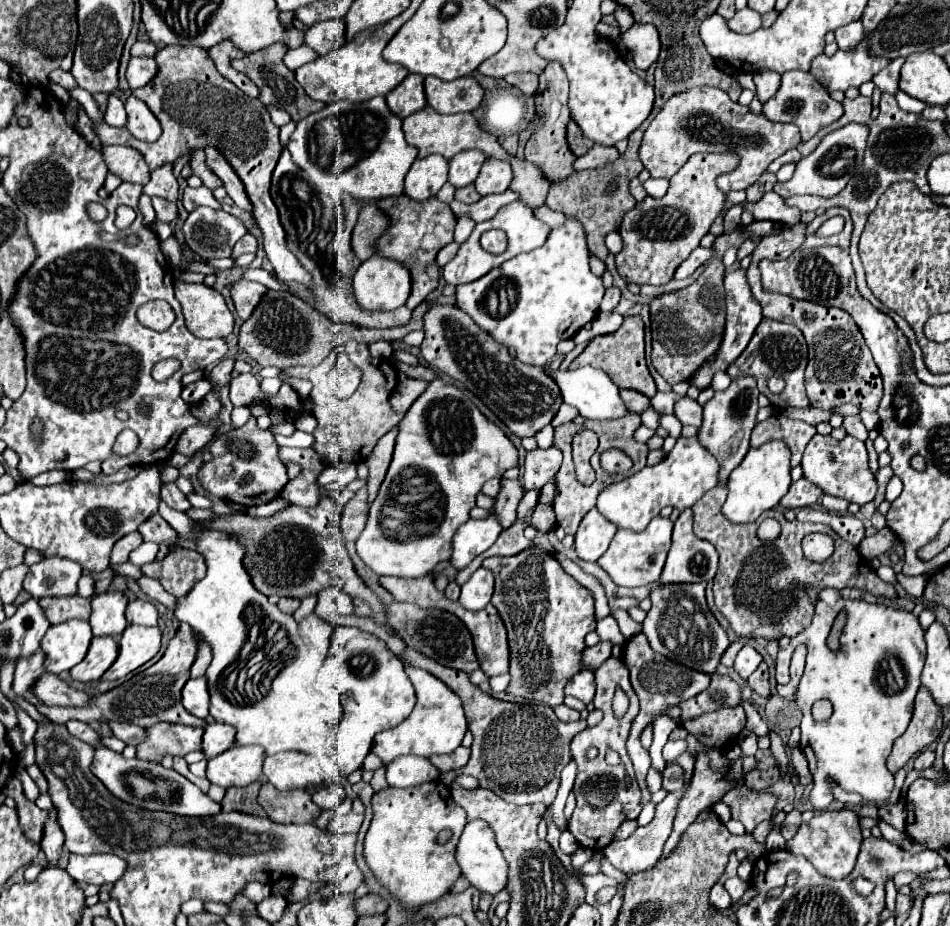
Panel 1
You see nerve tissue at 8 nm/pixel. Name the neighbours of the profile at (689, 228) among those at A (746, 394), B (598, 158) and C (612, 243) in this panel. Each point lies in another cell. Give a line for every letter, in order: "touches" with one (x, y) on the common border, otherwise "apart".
A: apart
B: apart
C: touches (622, 243)

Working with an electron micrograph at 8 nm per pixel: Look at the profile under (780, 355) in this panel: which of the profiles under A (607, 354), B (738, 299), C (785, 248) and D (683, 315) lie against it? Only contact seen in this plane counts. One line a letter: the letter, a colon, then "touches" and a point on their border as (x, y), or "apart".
A: apart
B: touches (746, 346)
C: touches (806, 347)
D: apart

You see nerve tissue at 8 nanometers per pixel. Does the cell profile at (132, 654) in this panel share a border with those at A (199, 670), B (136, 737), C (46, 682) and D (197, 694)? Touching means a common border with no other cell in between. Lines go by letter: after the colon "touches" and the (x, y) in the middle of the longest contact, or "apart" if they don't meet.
A: apart
B: apart
C: apart
D: apart

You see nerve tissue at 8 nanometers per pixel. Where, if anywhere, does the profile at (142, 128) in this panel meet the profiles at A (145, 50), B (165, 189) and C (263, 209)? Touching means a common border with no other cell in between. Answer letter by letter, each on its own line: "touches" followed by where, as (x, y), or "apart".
A: apart
B: apart
C: touches (152, 114)

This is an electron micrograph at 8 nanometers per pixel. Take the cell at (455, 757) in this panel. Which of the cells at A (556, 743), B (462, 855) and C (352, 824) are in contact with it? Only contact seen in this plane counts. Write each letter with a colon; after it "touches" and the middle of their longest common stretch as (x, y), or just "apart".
A: touches (467, 761)
B: apart
C: apart

